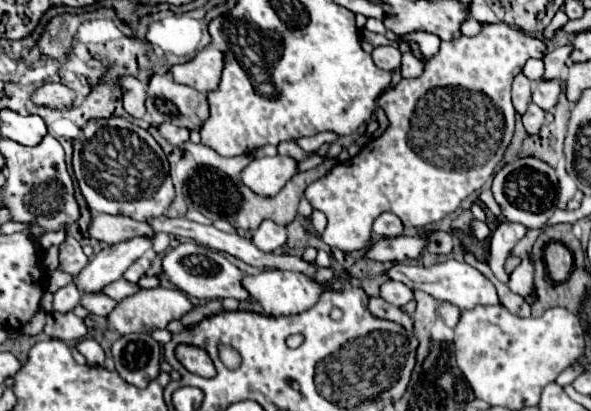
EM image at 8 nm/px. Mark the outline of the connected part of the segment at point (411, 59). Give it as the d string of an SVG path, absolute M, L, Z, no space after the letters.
M404 54L402 56L402 66L400 66L400 72L402 72L402 78L416 78L422 74L422 62L414 56L414 54Z

